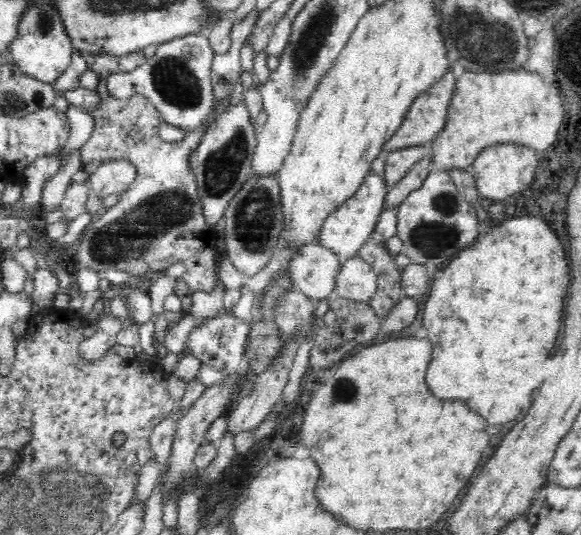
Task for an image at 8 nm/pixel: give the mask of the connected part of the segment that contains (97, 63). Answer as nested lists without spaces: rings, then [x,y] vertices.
[[[155,46],[129,53],[126,57],[115,57],[101,53],[101,55],[84,54],[87,63],[87,70],[97,76],[97,87],[95,95],[99,97],[99,105],[93,111],[85,111],[93,120],[93,129],[87,141],[80,149],[81,165],[84,167],[89,163],[97,163],[99,160],[109,160],[110,158],[127,158],[133,162],[137,168],[135,181],[119,195],[119,201],[113,207],[104,209],[100,214],[94,216],[84,229],[83,237],[78,242],[72,252],[71,259],[76,266],[83,266],[102,274],[105,271],[115,270],[121,274],[136,278],[150,271],[167,271],[172,265],[182,263],[186,271],[182,275],[183,281],[189,282],[193,293],[197,291],[210,293],[215,288],[215,281],[219,279],[215,275],[215,258],[217,253],[216,240],[210,240],[209,223],[205,223],[201,216],[200,201],[196,183],[194,182],[192,164],[187,164],[189,151],[197,145],[195,135],[191,133],[185,137],[185,141],[179,147],[173,147],[168,141],[161,140],[158,128],[152,127],[152,118],[159,117],[158,109],[153,105],[145,94],[133,94],[131,97],[115,99],[108,94],[107,87],[102,81],[102,77],[109,73],[131,72],[154,54]]]

